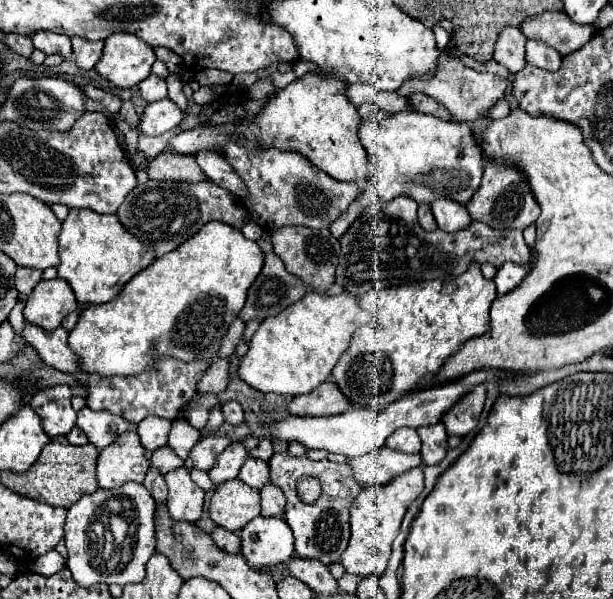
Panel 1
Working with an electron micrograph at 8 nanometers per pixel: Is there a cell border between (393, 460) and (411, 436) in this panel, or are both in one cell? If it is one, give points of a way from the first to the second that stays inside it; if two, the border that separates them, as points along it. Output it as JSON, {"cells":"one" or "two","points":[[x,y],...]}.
{"cells":"two","points":[[386,446],[389,447],[389,449],[394,449],[395,451],[402,451],[403,453],[420,454]]}

